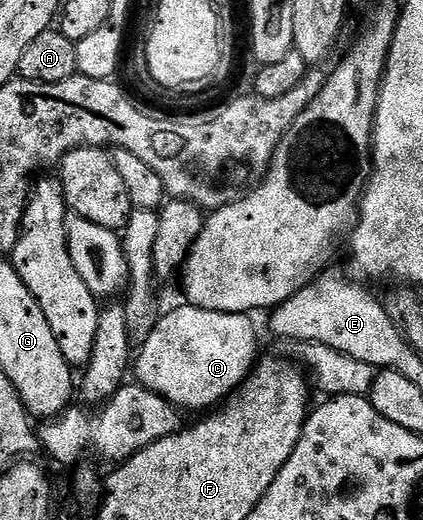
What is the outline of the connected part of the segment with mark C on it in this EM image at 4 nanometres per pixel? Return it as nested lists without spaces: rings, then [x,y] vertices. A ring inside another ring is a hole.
[[[182,306],[173,308],[168,315],[160,314],[153,333],[149,333],[149,341],[142,343],[134,356],[133,375],[139,378],[138,386],[165,397],[165,401],[184,412],[206,412],[234,395],[251,374],[259,335],[250,314]]]

